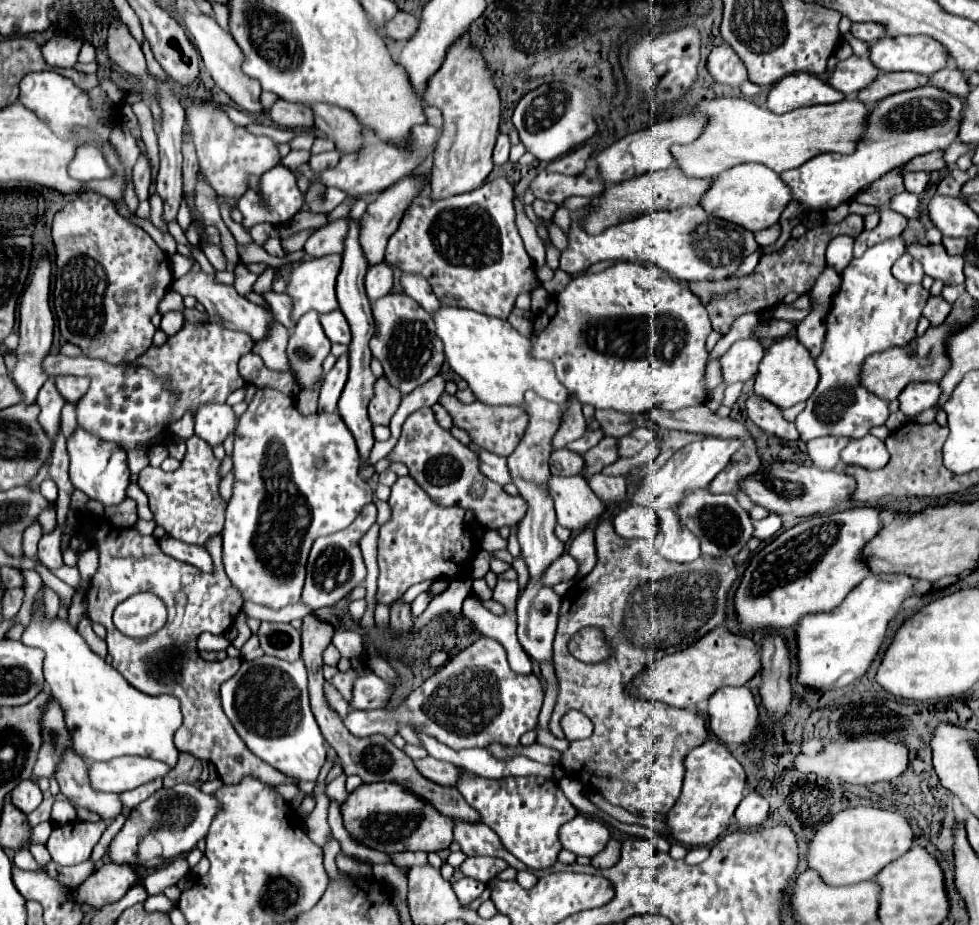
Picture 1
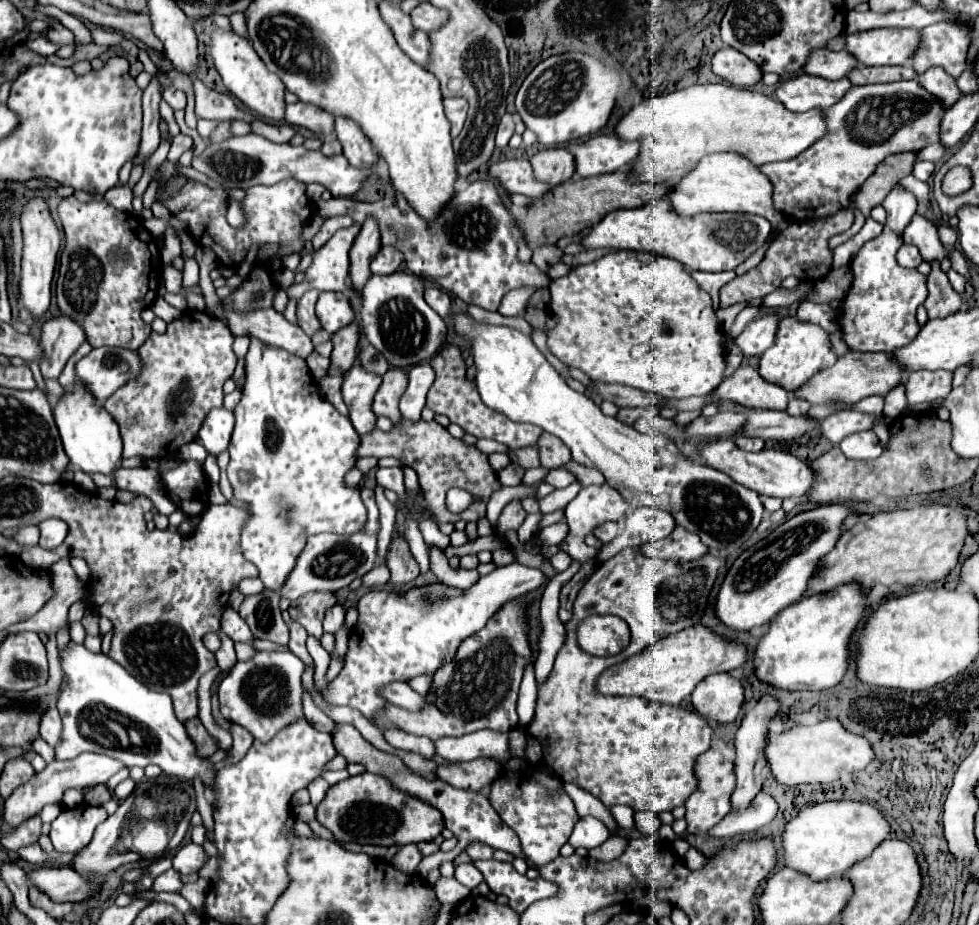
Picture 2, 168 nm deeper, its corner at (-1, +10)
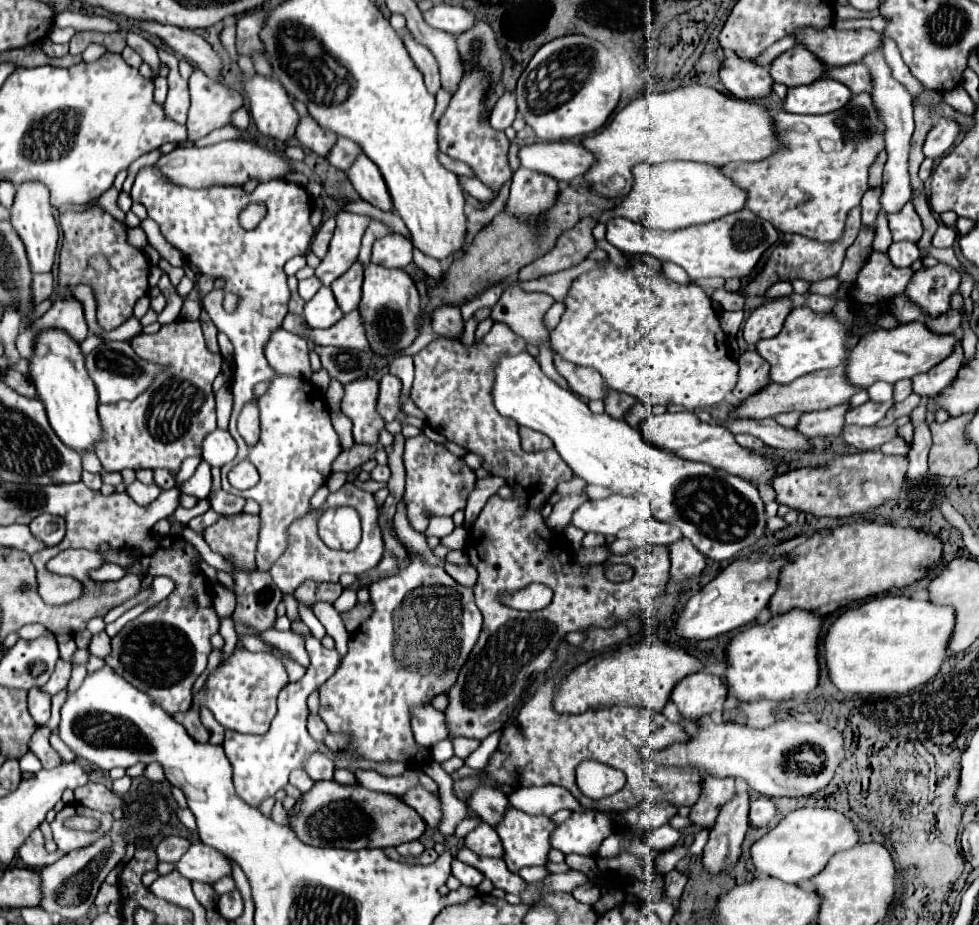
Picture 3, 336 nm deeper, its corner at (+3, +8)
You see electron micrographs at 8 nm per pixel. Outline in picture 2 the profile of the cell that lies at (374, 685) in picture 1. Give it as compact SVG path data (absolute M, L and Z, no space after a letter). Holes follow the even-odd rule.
M391 683L381 693L389 703L409 709L409 711L417 711L425 703L425 697L419 695L417 691L413 691L407 683Z

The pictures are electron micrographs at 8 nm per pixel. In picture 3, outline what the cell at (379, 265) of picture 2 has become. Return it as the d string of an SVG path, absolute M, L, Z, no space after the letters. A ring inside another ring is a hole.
M391 233L389 237L383 237L373 245L371 263L389 267L389 269L393 269L393 267L403 269L413 259L411 251L413 251L413 245L405 237L401 237L399 233Z

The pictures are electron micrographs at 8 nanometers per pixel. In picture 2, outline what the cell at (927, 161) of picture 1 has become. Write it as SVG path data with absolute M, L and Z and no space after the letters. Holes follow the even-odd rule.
M897 153L885 157L883 163L877 165L875 173L863 183L861 191L855 197L857 209L861 209L863 215L869 215L869 211L879 205L889 189L897 183L897 179L903 179L911 173L911 167L915 163L917 153Z

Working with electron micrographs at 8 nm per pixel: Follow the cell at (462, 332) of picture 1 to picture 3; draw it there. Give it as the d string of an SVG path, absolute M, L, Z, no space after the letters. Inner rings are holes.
M521 351L517 355L503 353L499 361L495 363L495 381L491 389L491 397L495 403L495 409L513 419L517 425L529 427L533 431L545 433L557 453L563 457L563 461L573 469L577 477L581 477L588 484L605 487L611 491L611 495L633 495L643 505L651 509L655 519L671 523L679 527L683 537L687 537L705 557L713 561L725 561L737 557L743 549L751 547L765 529L765 509L763 501L757 493L757 487L753 487L749 481L733 477L721 469L715 469L707 463L695 463L681 457L675 457L671 451L663 451L659 447L653 447L647 443L639 429L633 429L627 425L627 421L619 421L603 415L593 415L585 401L581 401L579 395L575 395L569 389L559 387L555 381L551 381L539 367L539 363L527 353Z

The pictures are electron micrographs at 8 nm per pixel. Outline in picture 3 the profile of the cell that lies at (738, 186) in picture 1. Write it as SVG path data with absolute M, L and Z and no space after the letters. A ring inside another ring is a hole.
M673 161L659 165L641 163L633 169L633 175L635 175L633 193L629 193L613 211L603 213L601 219L621 215L653 229L681 229L693 223L707 223L729 213L737 213L747 203L747 193L733 179L723 175L719 167L709 163L695 161Z

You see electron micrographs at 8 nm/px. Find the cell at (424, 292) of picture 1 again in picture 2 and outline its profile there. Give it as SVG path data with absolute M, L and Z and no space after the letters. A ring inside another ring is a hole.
M427 289L425 291L425 301L443 319L449 319L449 315L451 315L451 297L449 297L449 293L445 293L443 289Z

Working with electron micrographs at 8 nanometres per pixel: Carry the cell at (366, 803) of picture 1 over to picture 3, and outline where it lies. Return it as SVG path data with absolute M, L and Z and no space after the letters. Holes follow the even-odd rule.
M317 781L309 793L297 801L289 823L297 837L313 847L341 847L341 849L385 849L419 839L425 833L425 821L417 811L405 807L399 797L365 789L361 785L345 787L335 781Z

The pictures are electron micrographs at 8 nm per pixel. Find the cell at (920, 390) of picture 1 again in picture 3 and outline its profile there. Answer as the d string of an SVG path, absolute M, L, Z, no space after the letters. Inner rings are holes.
M957 345L957 351L953 351L953 355L949 359L945 359L931 371L915 375L911 379L913 393L917 393L921 397L937 397L945 387L949 387L953 383L953 379L957 377L959 369L961 369L961 363L963 363L963 349Z

